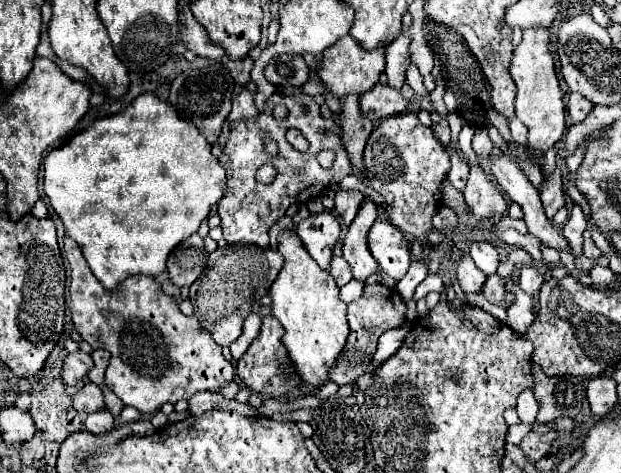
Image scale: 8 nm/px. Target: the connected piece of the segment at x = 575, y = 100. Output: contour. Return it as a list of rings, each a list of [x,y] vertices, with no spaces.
[[[571,93],[569,95],[567,115],[569,115],[571,123],[581,123],[591,109],[593,109],[593,103],[589,103],[583,95],[577,95],[577,93]]]

